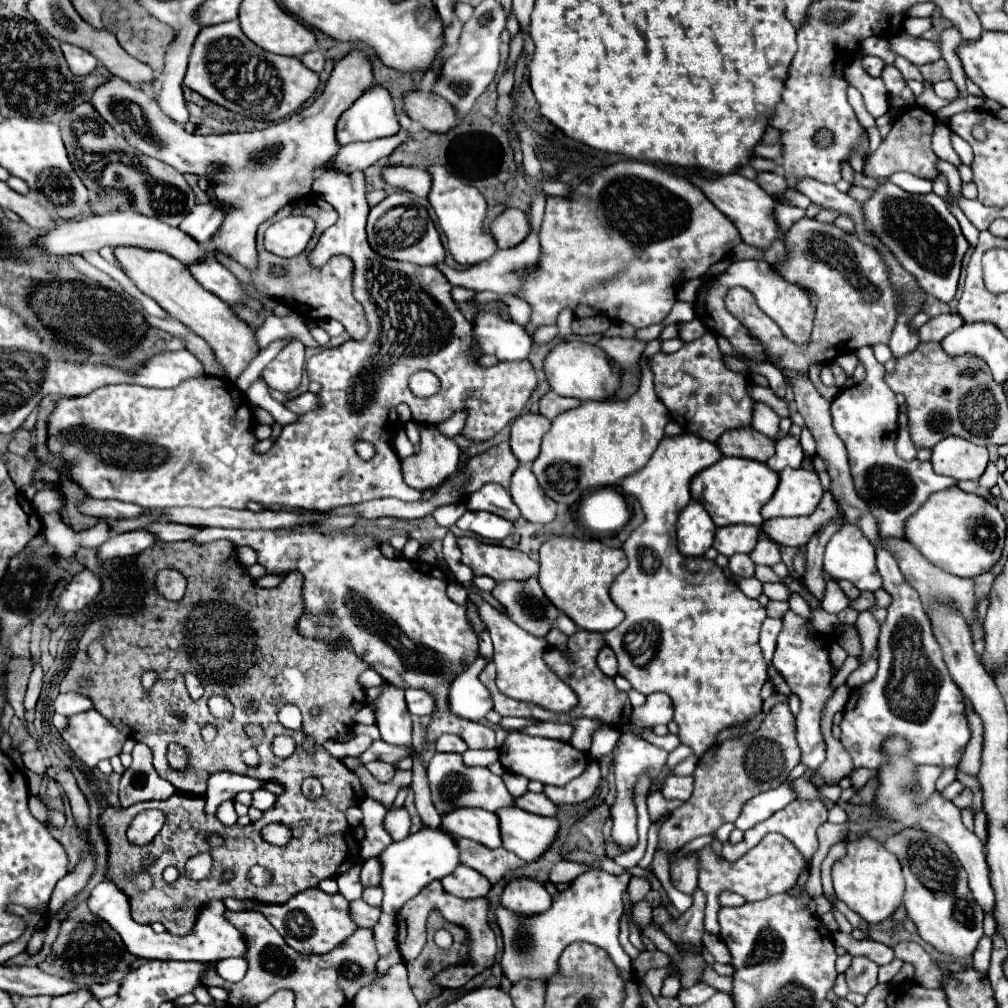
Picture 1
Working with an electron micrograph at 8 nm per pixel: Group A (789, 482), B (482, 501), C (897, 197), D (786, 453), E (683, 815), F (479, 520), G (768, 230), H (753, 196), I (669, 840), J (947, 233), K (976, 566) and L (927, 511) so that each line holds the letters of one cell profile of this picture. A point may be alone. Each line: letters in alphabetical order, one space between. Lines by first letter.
A
B
C J
D
E I
F
G H
K L

